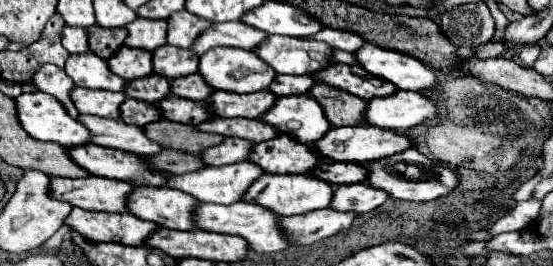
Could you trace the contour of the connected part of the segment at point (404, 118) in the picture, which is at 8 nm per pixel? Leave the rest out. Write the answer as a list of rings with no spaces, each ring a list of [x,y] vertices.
[[[395,91],[389,97],[367,101],[363,123],[389,131],[405,131],[435,119],[437,105],[415,91]]]

